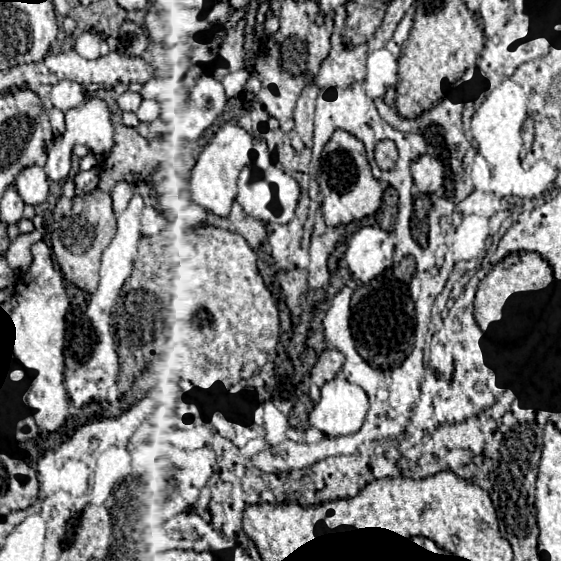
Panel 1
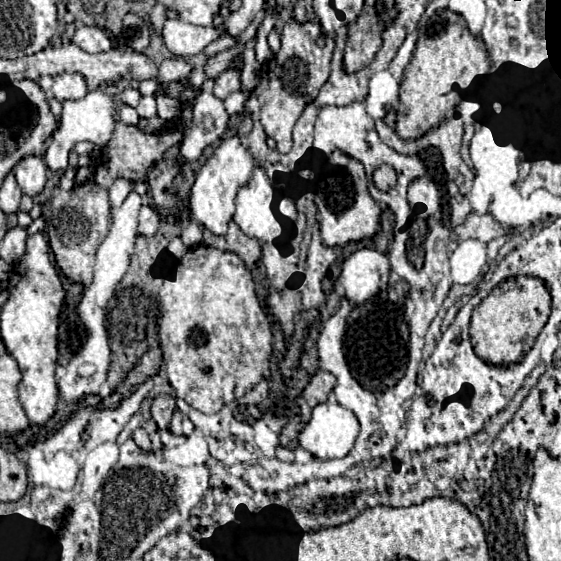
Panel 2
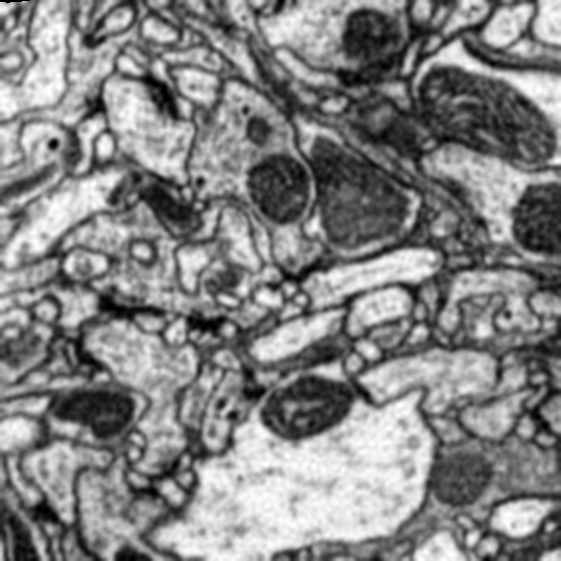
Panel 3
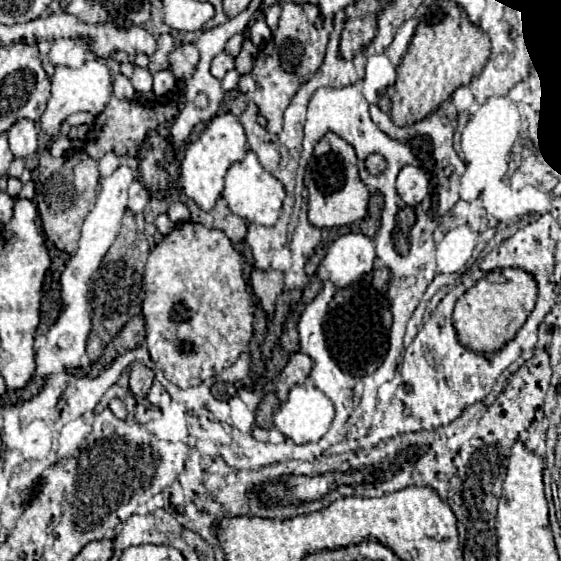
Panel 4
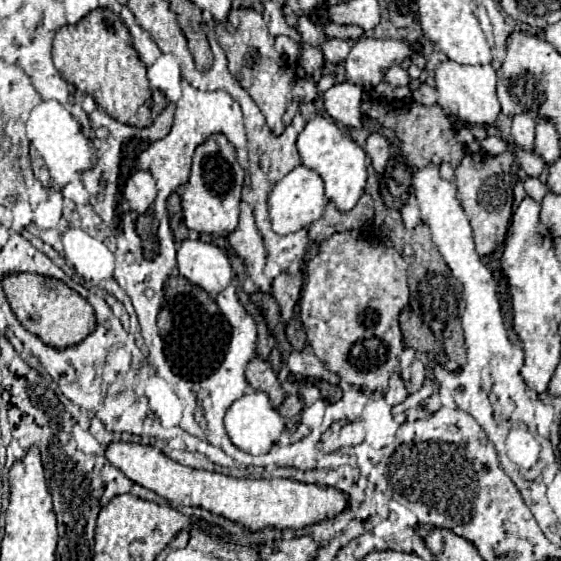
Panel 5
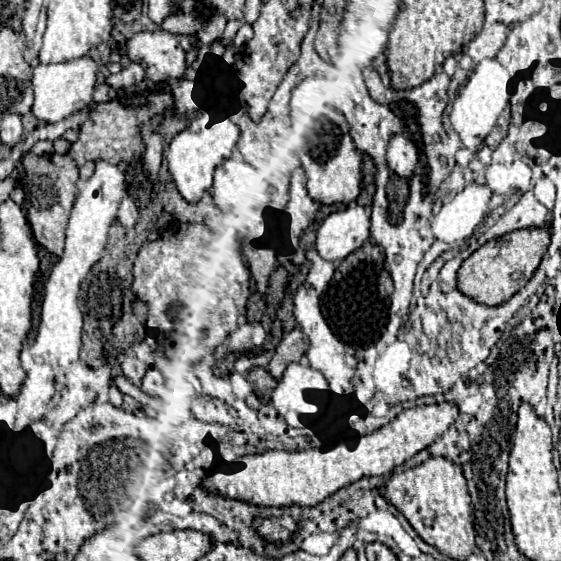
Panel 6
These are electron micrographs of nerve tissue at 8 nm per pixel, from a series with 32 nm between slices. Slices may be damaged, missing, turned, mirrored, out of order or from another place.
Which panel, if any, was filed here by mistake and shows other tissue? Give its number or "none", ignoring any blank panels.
3

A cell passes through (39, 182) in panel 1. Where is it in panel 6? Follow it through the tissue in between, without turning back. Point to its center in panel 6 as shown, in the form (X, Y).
(10, 126)

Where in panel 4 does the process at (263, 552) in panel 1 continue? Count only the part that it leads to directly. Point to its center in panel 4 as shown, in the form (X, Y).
(414, 522)

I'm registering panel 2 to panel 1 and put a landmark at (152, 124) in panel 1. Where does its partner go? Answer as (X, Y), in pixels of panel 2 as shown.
(150, 121)

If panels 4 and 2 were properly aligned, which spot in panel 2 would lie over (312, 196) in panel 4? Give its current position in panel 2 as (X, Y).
(323, 212)

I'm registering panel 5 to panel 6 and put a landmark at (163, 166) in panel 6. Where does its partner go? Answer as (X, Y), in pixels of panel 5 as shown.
(372, 171)

